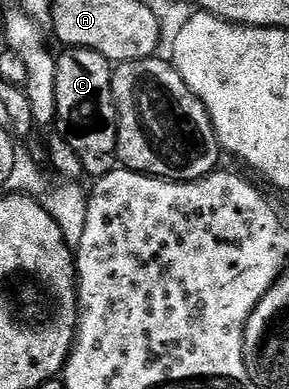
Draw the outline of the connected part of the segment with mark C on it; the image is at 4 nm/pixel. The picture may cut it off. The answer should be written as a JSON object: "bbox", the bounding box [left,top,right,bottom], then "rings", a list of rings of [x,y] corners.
{"bbox":[56,46,118,179],"rings":[[[79,46],[57,55],[56,123],[57,133],[80,156],[91,179],[103,178],[118,162],[118,113],[112,92],[112,63],[100,52]]]}

